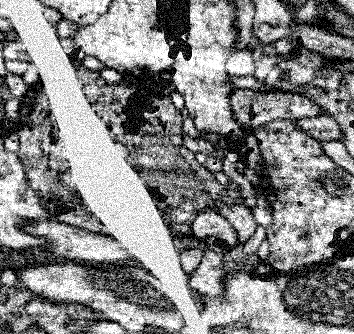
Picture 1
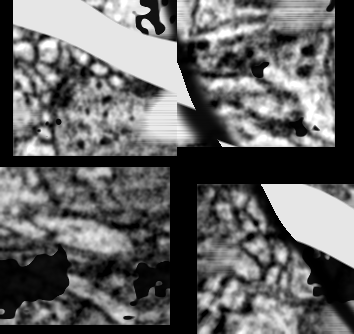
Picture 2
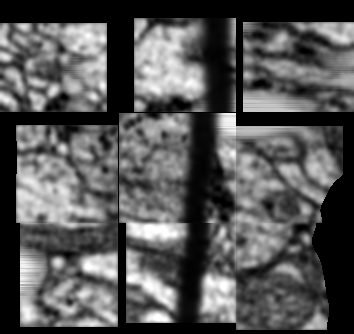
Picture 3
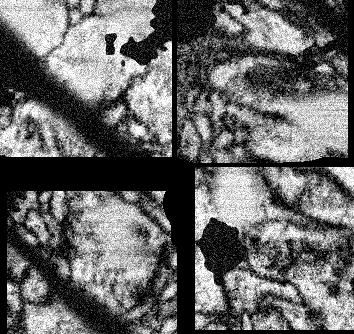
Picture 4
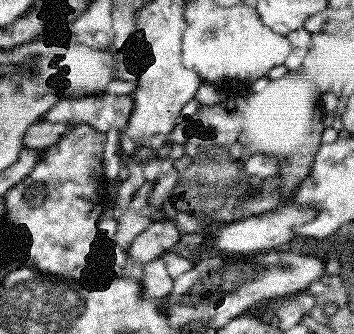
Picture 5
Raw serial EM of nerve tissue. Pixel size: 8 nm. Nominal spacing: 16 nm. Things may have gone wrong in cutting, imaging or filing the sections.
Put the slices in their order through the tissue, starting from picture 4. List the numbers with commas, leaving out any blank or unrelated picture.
4, 2, 5, 1, 3

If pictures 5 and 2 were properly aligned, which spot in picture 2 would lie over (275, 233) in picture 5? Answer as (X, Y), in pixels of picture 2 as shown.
(76, 237)

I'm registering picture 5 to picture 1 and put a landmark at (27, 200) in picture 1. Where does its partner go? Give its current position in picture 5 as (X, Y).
(307, 188)

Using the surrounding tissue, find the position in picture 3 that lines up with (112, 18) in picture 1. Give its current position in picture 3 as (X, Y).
(146, 46)

